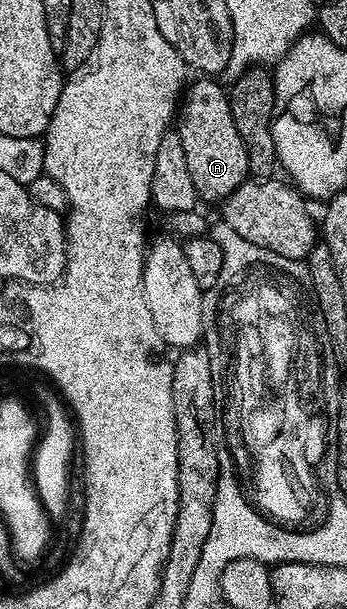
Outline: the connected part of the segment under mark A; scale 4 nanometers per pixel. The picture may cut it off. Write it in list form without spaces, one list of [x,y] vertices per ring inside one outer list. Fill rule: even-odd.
[[[202,76],[199,82],[191,81],[184,97],[180,102],[180,121],[177,123],[176,132],[184,144],[184,156],[188,160],[188,172],[192,175],[192,184],[196,184],[196,192],[203,203],[221,203],[232,193],[240,183],[247,181],[250,169],[248,156],[244,148],[244,140],[240,140],[240,132],[236,132],[236,120],[232,120],[232,108],[227,91],[210,76]]]

